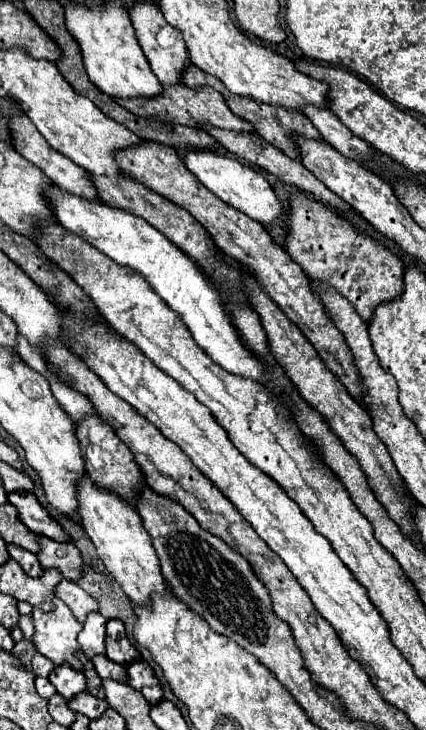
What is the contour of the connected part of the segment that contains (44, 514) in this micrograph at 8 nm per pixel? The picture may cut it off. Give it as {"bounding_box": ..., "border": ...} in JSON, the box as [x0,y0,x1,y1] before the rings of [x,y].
{"bounding_box":[9,492,69,542],"border":[[[15,492],[9,494],[9,502],[19,510],[21,522],[35,534],[47,536],[57,542],[69,542],[67,532],[61,528],[61,524],[51,518],[51,514],[39,504],[39,500],[29,492]]]}

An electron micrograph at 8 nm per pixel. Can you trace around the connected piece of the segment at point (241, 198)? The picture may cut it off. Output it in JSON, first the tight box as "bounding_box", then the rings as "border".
{"bounding_box":[183,150,281,224],"border":[[[191,150],[183,156],[183,164],[217,198],[221,198],[223,202],[227,202],[235,210],[247,214],[249,218],[253,218],[261,224],[271,224],[281,216],[281,202],[275,196],[269,182],[259,172],[251,170],[249,166],[243,166],[239,160],[219,154],[219,152],[213,152],[213,150]]]}

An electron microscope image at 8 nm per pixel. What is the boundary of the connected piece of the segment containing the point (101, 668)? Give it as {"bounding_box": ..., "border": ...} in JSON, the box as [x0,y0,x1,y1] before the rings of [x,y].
{"bounding_box":[93,654,129,682],"border":[[[103,654],[93,658],[93,666],[95,666],[95,670],[97,670],[97,674],[99,674],[101,680],[105,680],[105,678],[113,678],[117,682],[127,682],[129,680],[125,666],[107,660]]]}

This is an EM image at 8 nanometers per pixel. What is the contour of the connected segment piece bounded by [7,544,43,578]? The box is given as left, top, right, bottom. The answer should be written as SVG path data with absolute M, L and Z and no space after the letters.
M9 544L7 548L9 548L11 558L17 560L17 562L23 566L23 570L25 570L27 576L37 578L37 576L43 574L43 568L41 568L41 564L39 564L39 560L37 560L37 554L33 554L33 552L23 552L23 548L11 548L11 544Z

